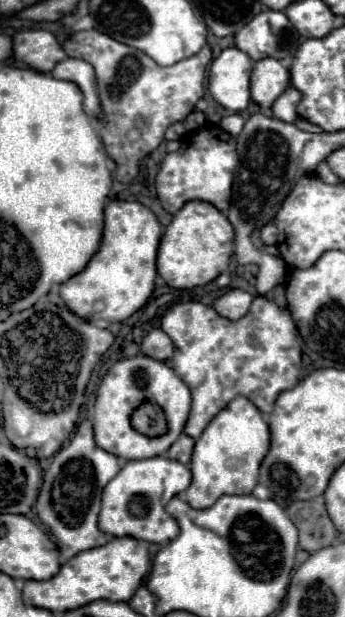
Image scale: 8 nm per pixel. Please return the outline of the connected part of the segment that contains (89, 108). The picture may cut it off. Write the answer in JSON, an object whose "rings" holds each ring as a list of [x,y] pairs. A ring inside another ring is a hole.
{"rings":[[[67,57],[57,67],[51,71],[55,79],[65,79],[75,83],[83,91],[83,109],[87,115],[97,115],[99,113],[99,95],[97,95],[97,81],[93,67],[81,59]]]}

